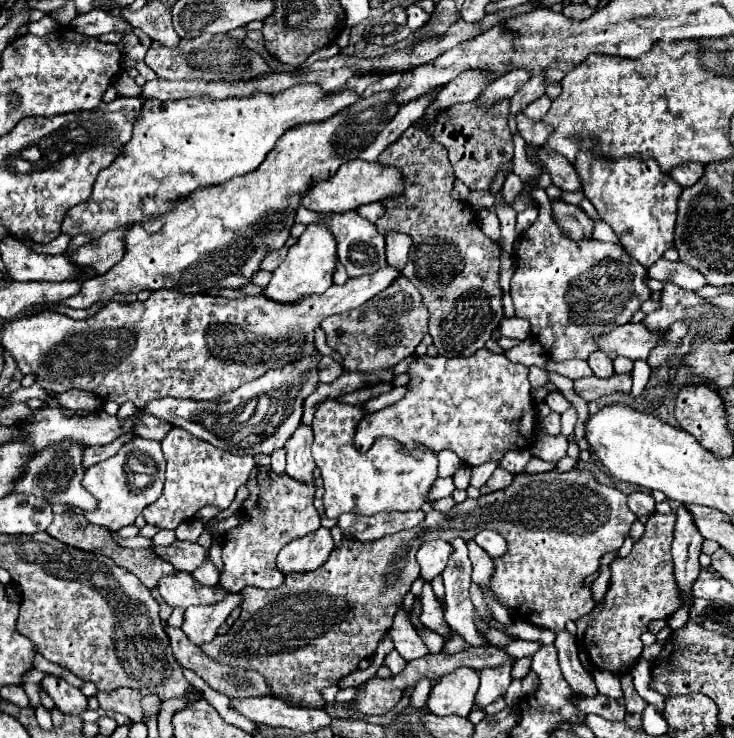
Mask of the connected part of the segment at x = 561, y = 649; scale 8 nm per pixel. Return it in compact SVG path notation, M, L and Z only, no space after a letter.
M564 629L560 633L556 633L556 641L554 641L556 649L558 649L558 661L560 661L560 669L564 679L568 681L568 685L572 687L572 691L582 697L582 699L590 699L598 695L596 683L590 675L590 671L586 667L582 667L578 653L576 653L576 639Z

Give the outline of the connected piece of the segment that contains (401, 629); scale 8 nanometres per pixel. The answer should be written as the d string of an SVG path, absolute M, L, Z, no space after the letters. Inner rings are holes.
M400 605L400 611L396 611L396 619L394 619L394 625L390 629L390 635L392 635L392 641L394 641L394 649L406 661L428 655L428 649L420 641L416 627L410 623L410 617L408 617L408 611L406 611L404 605Z

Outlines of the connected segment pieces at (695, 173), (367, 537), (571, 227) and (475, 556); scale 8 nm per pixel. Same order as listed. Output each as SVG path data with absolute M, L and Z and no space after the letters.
M684 163L684 165L674 167L670 171L670 177L680 187L690 187L690 185L694 185L702 177L702 171L704 171L704 165L700 165L700 163Z
M408 511L408 513L380 513L372 517L344 513L338 517L338 527L360 541L374 541L390 533L398 533L402 529L412 529L424 521L424 511Z
M552 201L552 209L554 209L554 219L572 239L592 237L592 221L580 207L568 205L564 201Z
M474 539L468 541L468 549L470 549L470 561L472 561L472 565L474 565L472 581L478 583L478 585L486 585L486 587L488 587L488 579L490 579L490 575L492 575L492 571L494 571L490 555L488 555Z

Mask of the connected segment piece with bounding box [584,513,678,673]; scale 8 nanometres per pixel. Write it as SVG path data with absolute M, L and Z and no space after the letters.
M652 513L644 525L642 539L624 559L610 565L612 579L606 591L606 605L600 617L594 617L584 635L584 647L590 661L612 673L628 673L642 653L640 635L652 619L668 619L678 609L678 587L672 571L672 531L676 515Z

